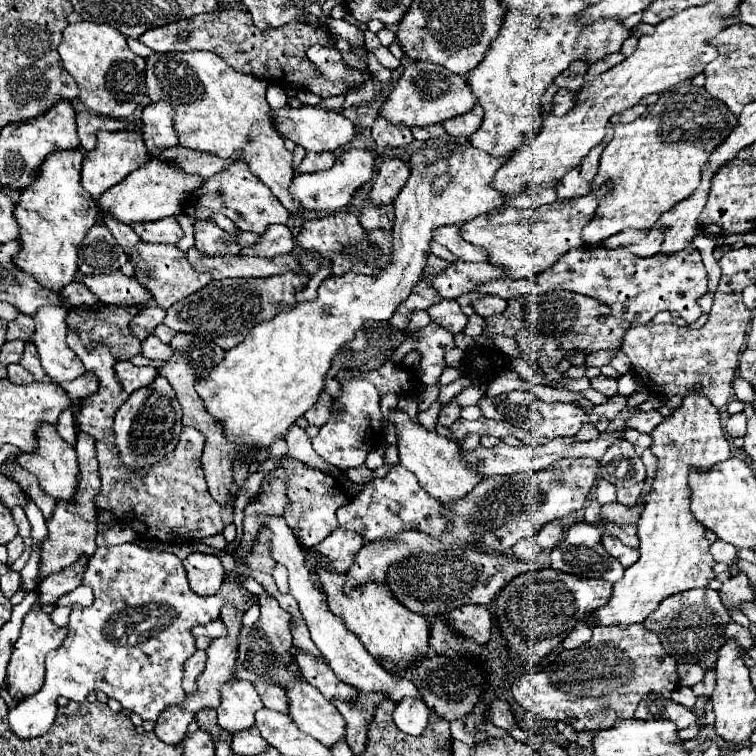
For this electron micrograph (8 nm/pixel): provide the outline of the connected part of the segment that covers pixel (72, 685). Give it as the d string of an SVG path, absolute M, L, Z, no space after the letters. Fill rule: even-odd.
M137 543L97 547L91 557L83 581L93 589L95 601L91 607L73 605L69 619L69 633L63 645L47 655L47 677L41 691L9 711L9 729L19 739L33 739L47 733L57 715L57 699L67 697L71 701L85 701L91 691L103 691L107 697L117 699L125 709L137 713L143 721L157 721L159 713L167 705L181 705L185 701L185 691L181 687L183 663L197 651L195 637L191 633L193 625L201 625L219 617L225 603L233 603L239 609L249 609L253 605L253 595L243 593L239 587L225 585L213 597L197 597L187 581L183 561L165 551L143 549Z

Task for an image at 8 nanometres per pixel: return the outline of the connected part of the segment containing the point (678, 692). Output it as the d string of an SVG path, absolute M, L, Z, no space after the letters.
M679 687L679 689L675 689L675 693L671 695L671 699L677 701L677 703L681 703L681 705L685 705L685 707L689 707L689 709L697 701L697 697L695 697L695 693L693 693L691 687Z

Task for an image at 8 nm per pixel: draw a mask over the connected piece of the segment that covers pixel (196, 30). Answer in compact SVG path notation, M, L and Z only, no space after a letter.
M221 7L215 13L203 13L195 15L191 19L175 21L171 25L155 27L147 31L141 39L147 47L151 47L157 53L171 53L171 51L213 51L215 55L223 57L227 65L231 65L235 71L257 75L259 79L279 85L283 89L295 87L311 91L319 97L335 97L345 95L351 83L345 81L327 81L313 65L307 61L307 49L311 45L331 45L335 47L333 35L323 25L311 25L311 23L289 23L279 29L271 31L259 31L255 29L251 21L251 13L233 9L233 7Z

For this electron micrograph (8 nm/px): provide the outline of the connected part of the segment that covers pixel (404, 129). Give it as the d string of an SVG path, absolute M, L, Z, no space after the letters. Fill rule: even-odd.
M377 117L371 135L379 147L405 147L413 141L411 129L407 125L391 125L385 117Z

